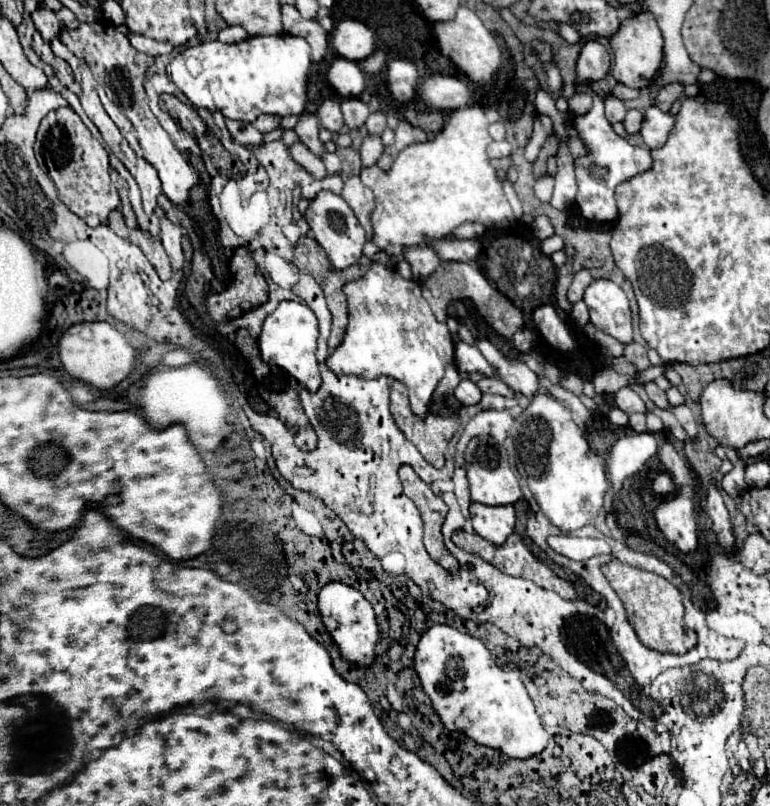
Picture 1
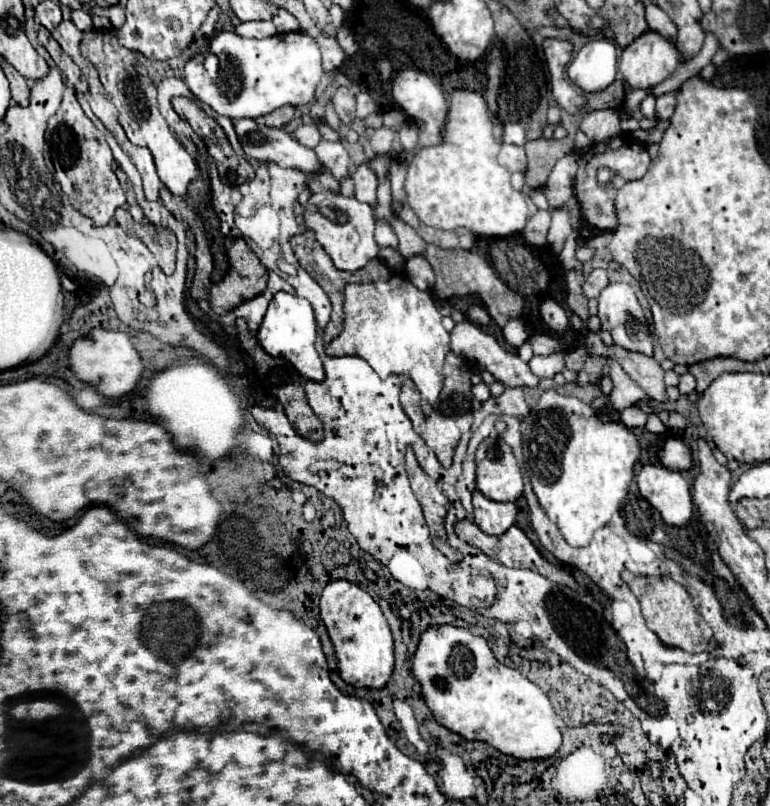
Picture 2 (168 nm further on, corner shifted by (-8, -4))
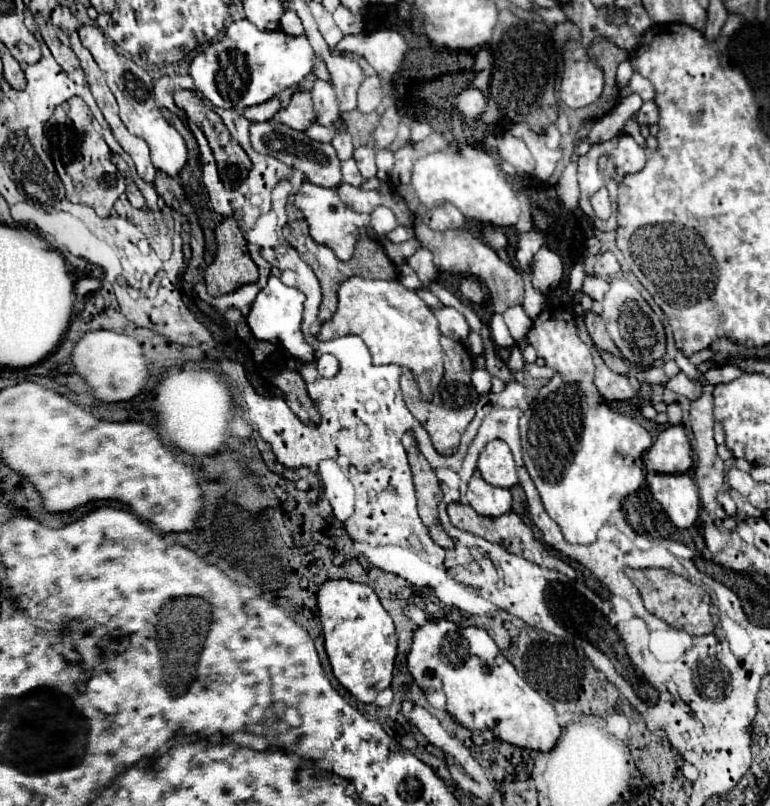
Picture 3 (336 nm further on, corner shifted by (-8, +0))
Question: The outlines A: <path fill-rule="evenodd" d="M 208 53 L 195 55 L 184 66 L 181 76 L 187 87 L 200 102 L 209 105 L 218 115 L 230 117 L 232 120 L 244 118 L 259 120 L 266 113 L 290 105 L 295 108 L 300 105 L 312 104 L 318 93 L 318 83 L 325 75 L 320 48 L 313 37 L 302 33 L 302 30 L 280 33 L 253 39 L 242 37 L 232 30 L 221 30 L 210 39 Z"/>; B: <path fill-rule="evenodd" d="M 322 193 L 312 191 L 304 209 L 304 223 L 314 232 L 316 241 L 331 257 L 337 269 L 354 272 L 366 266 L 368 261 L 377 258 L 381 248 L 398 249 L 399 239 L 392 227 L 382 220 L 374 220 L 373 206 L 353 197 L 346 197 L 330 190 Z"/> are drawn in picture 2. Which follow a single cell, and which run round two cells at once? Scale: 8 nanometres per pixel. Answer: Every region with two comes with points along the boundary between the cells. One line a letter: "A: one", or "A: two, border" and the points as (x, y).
A: one
B: two, border (375, 220), (374, 237), (381, 247)

